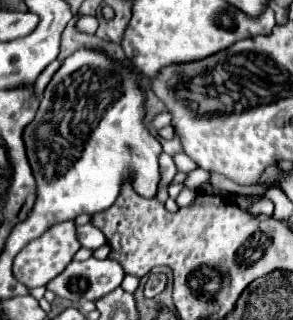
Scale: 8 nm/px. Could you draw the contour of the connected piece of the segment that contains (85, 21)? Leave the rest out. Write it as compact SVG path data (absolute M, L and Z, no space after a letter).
M80 16L78 24L76 24L76 30L84 32L84 34L94 34L96 28L98 28L98 18L96 16Z

